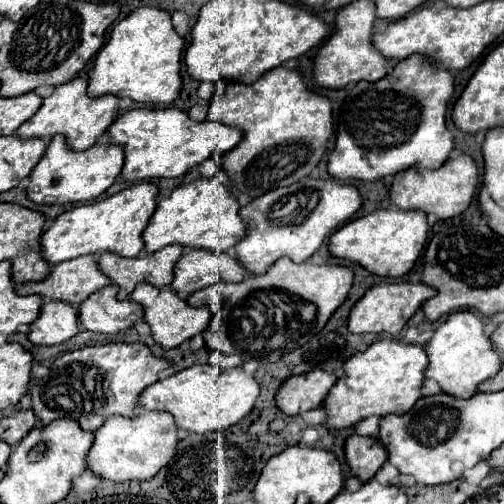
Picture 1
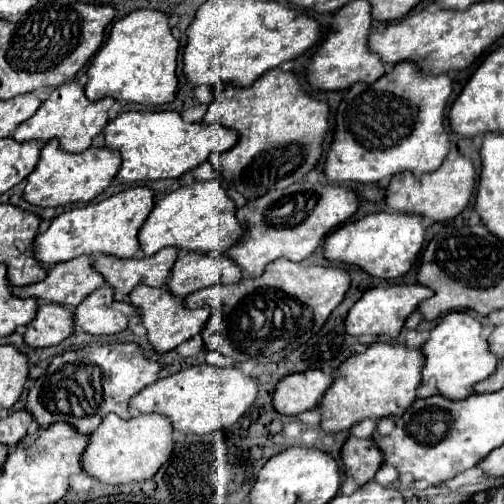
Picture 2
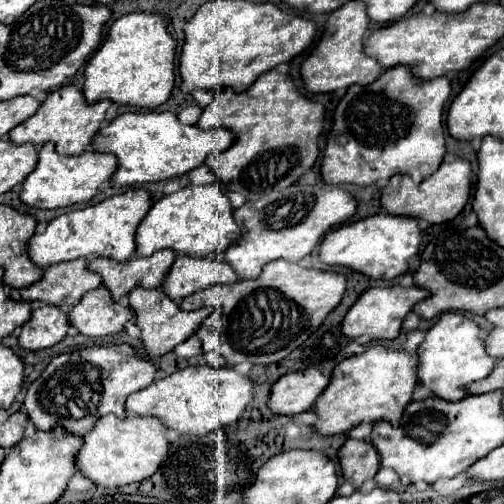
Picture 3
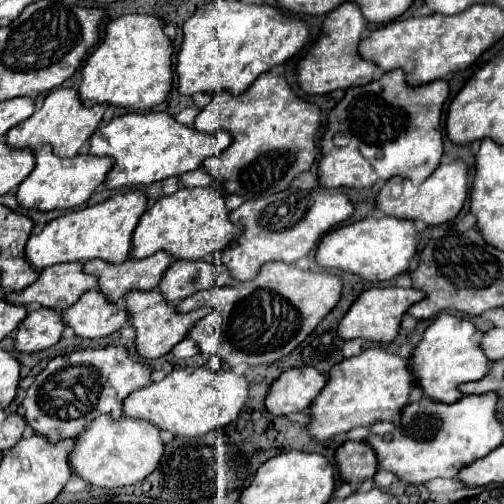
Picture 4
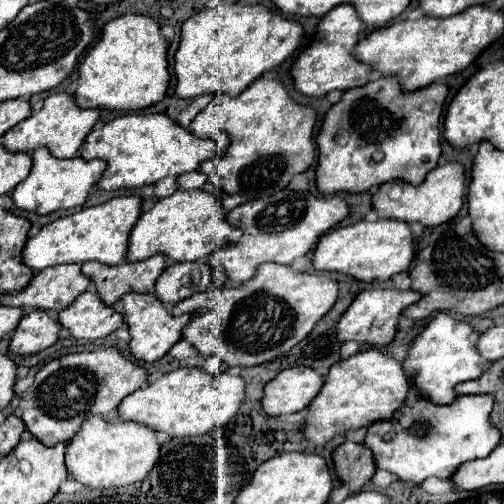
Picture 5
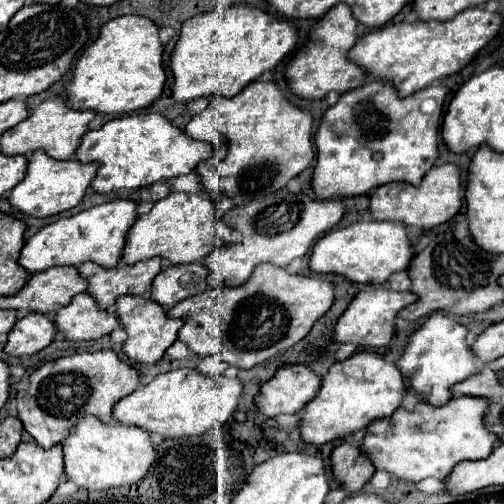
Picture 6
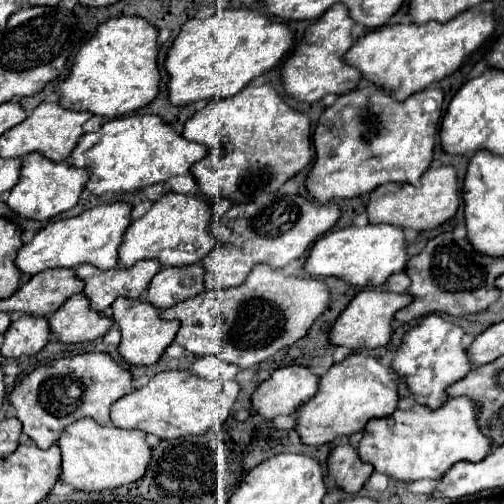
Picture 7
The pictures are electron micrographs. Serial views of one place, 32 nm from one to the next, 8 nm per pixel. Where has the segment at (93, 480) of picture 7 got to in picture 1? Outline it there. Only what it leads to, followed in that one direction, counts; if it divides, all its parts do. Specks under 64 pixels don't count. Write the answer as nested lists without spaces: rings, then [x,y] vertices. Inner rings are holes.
[[[142,412],[134,418],[112,416],[94,432],[92,452],[88,454],[88,468],[112,482],[126,480],[148,480],[158,474],[174,458],[178,448],[178,426],[174,416],[168,412]]]

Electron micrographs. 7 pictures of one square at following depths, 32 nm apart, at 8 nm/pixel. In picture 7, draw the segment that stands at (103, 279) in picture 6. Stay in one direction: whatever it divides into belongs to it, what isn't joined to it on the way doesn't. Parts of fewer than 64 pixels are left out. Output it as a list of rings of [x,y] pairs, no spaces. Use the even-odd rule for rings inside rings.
[[[140,260],[132,268],[100,270],[92,264],[82,264],[76,274],[84,280],[84,294],[90,298],[94,310],[106,310],[118,296],[140,298],[146,294],[150,280],[160,272],[158,260]]]

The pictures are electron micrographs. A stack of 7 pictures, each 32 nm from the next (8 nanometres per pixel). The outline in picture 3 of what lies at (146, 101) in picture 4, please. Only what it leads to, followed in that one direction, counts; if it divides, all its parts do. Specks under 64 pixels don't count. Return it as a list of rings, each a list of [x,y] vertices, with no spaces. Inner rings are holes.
[[[154,12],[126,14],[110,26],[108,40],[94,52],[94,56],[90,56],[84,70],[84,98],[88,104],[110,98],[118,104],[156,108],[172,98],[176,82],[174,56],[176,42],[168,32],[164,16]]]

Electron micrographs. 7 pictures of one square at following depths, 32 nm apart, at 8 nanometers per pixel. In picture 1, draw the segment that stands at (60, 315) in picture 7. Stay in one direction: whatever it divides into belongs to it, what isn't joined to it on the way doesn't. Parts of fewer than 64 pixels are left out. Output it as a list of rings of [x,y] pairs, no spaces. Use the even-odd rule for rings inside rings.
[[[108,284],[94,292],[78,308],[80,324],[92,332],[116,334],[130,328],[136,320],[142,320],[144,308],[132,304],[132,300],[118,300],[118,286]]]

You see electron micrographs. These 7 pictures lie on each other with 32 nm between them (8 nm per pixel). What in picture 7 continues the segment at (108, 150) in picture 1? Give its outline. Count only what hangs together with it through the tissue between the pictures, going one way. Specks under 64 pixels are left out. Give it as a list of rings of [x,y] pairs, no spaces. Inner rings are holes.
[[[32,152],[24,158],[22,178],[10,190],[6,202],[14,212],[18,212],[24,218],[48,220],[78,204],[78,200],[84,192],[84,184],[88,182],[88,176],[90,176],[88,168],[78,168],[78,166],[72,166],[70,162],[46,160],[46,156],[40,156],[40,152]]]

